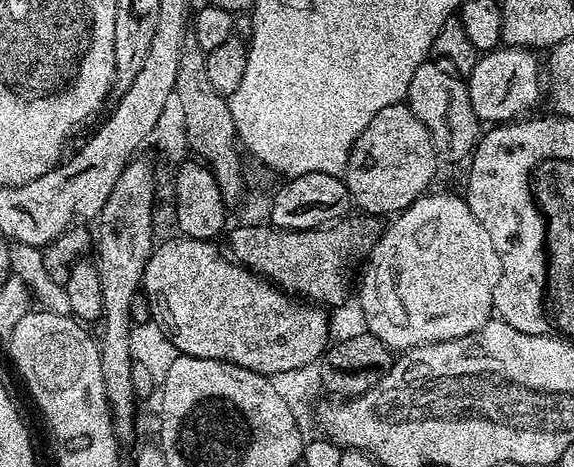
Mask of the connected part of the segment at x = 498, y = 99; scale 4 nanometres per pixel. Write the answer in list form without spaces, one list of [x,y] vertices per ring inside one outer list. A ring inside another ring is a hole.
[[[499,46],[497,51],[488,51],[479,54],[474,61],[474,68],[465,80],[468,89],[468,101],[472,101],[472,109],[476,113],[479,124],[497,125],[517,120],[529,107],[538,103],[538,98],[544,95],[544,67],[538,64],[538,59],[533,50],[525,47]]]

